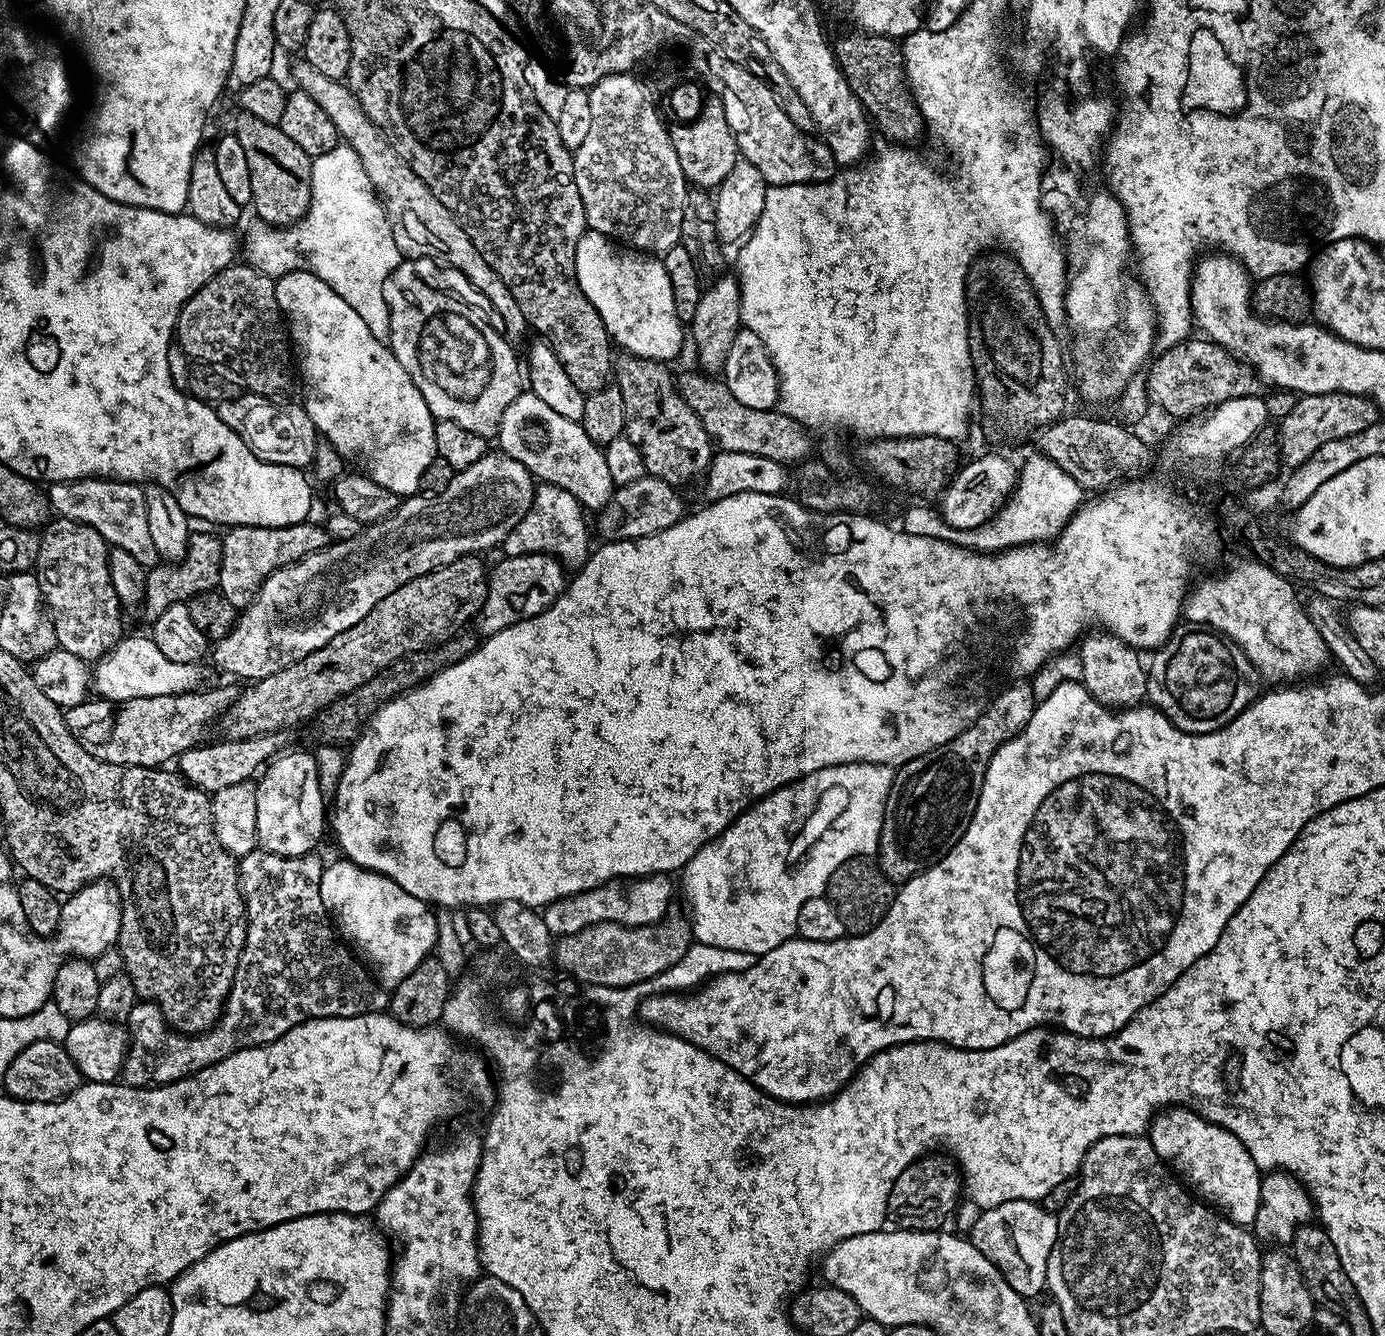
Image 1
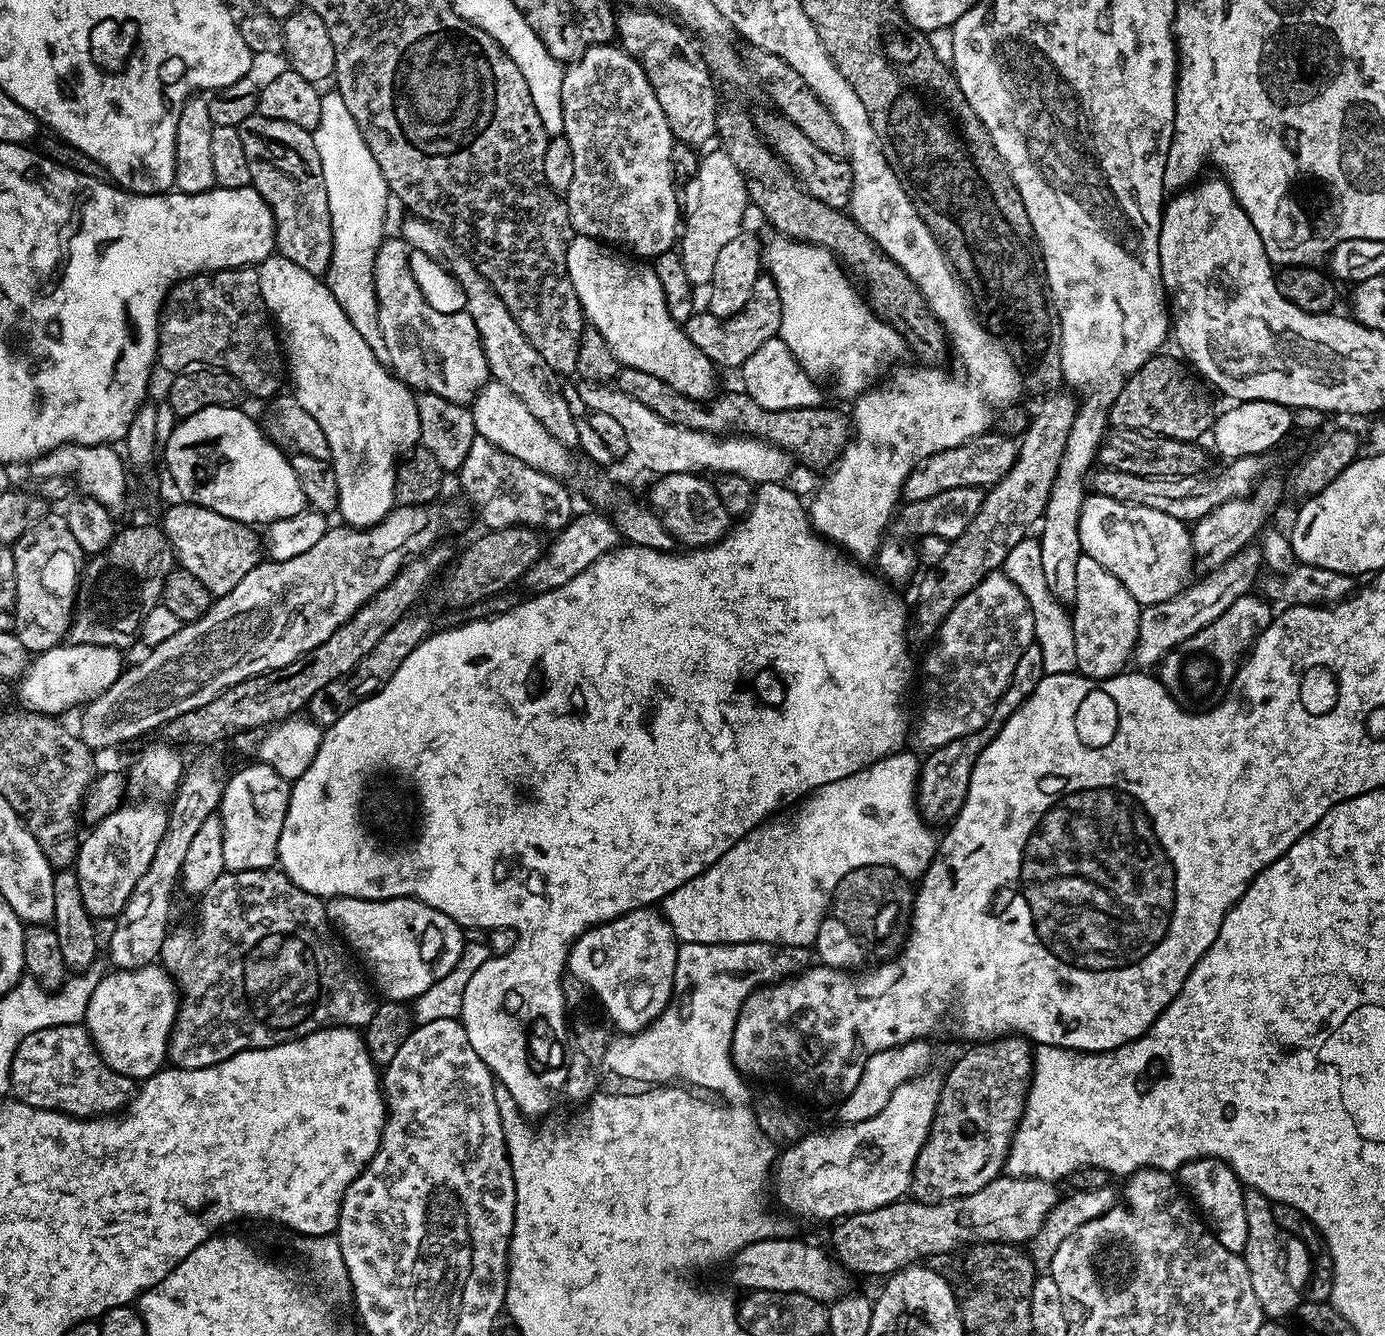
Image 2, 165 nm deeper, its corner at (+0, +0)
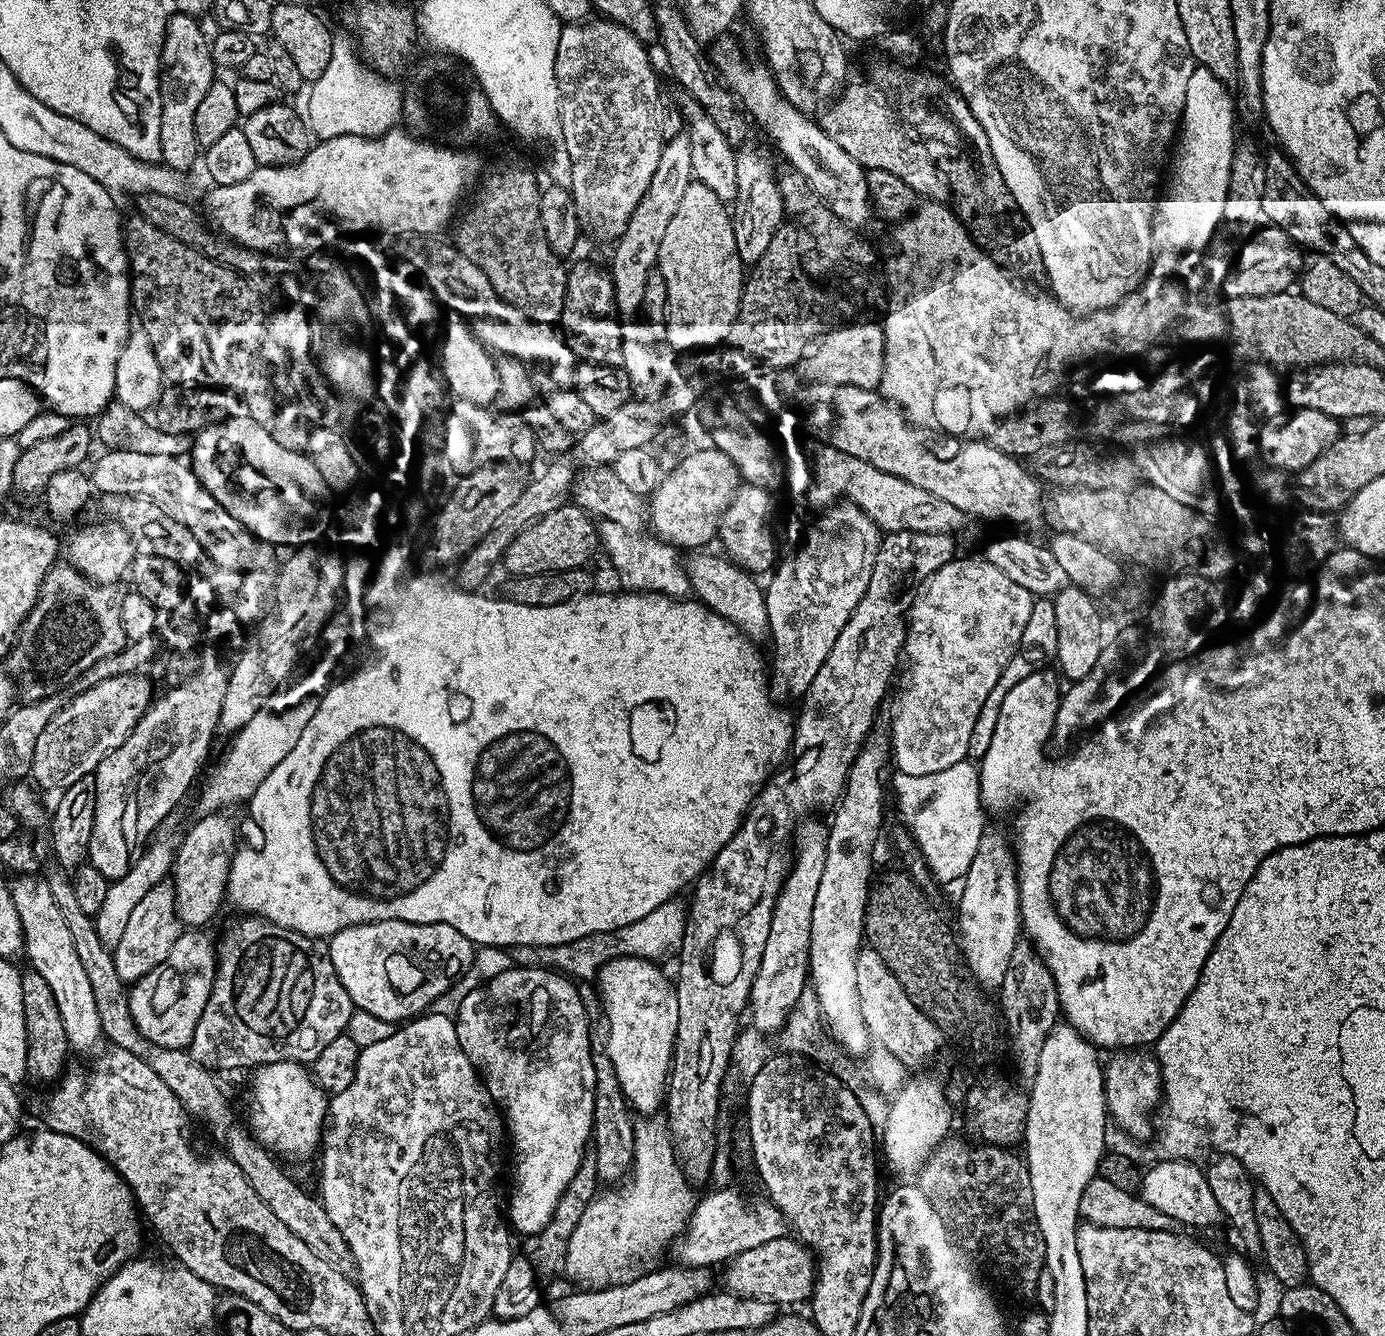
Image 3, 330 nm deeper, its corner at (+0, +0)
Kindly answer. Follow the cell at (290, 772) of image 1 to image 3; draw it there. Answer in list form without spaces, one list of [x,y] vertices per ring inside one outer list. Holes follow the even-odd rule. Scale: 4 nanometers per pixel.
[[[204,814],[200,821],[178,844],[170,869],[170,883],[176,891],[176,917],[181,925],[192,930],[200,930],[216,916],[216,911],[226,900],[228,890],[228,866],[232,853],[237,847],[236,832],[232,820],[225,814]]]

